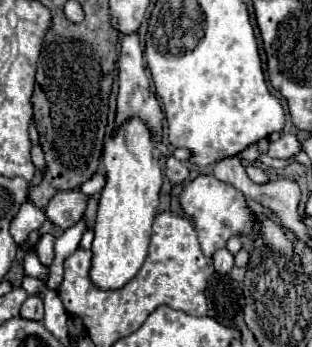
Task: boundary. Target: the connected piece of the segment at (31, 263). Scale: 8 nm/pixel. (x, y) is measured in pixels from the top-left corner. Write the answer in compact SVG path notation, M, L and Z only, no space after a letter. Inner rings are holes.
M36 254L34 256L26 256L26 260L24 260L24 270L26 270L26 274L28 276L34 276L34 278L42 278L44 282L48 280L48 268L46 266L42 266L40 262L38 262L38 258L36 258Z

